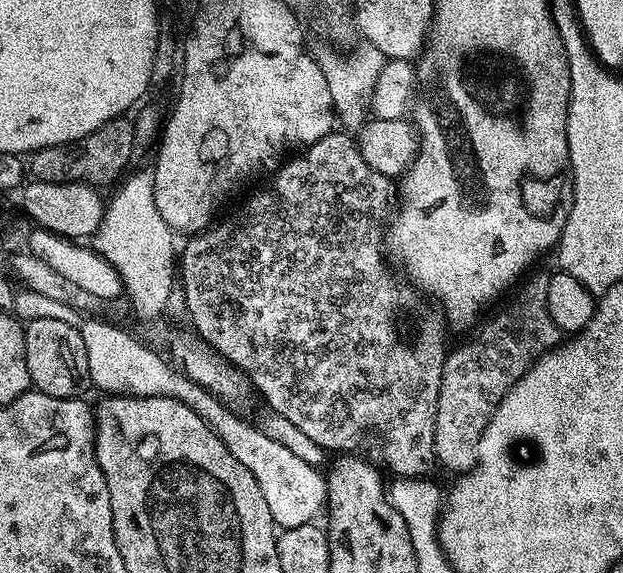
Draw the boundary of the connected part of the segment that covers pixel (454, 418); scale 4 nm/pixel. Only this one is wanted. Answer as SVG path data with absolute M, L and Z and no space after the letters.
M540 277L532 279L531 282L524 282L517 287L518 295L495 318L488 319L482 327L479 325L467 342L460 343L455 350L453 347L446 355L444 372L440 380L440 400L436 410L434 455L437 465L451 470L454 476L468 474L473 466L478 465L480 436L488 420L496 412L500 400L504 400L504 396L514 387L516 380L520 380L524 372L528 372L530 365L536 362L541 354L554 349L563 341L564 332L558 327L556 320L548 316L545 281Z

